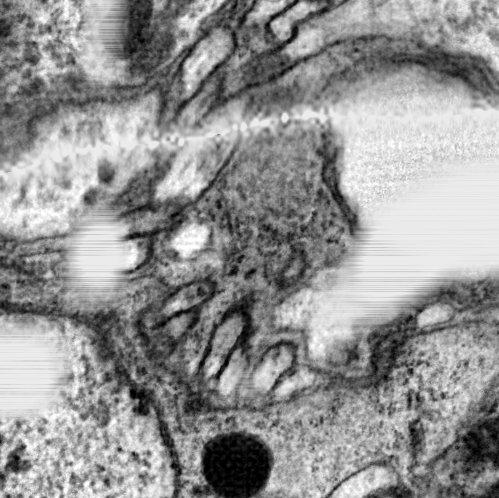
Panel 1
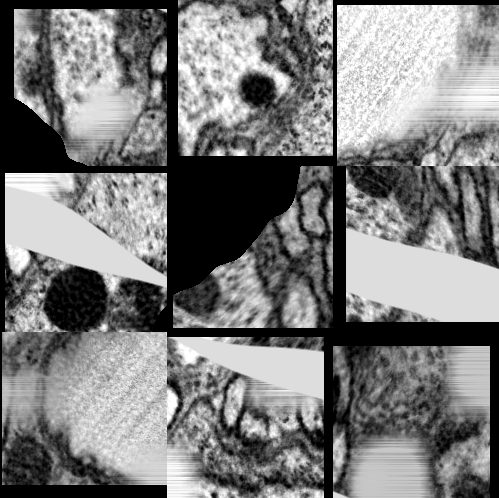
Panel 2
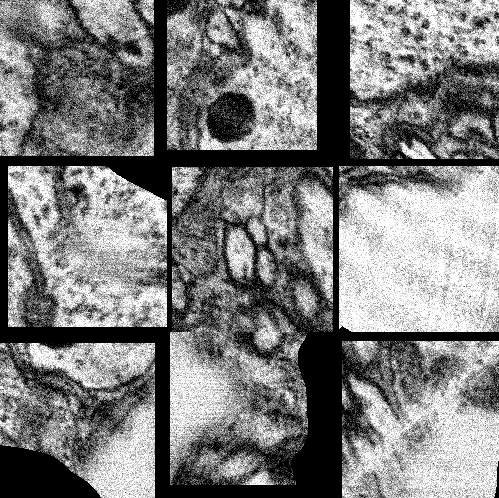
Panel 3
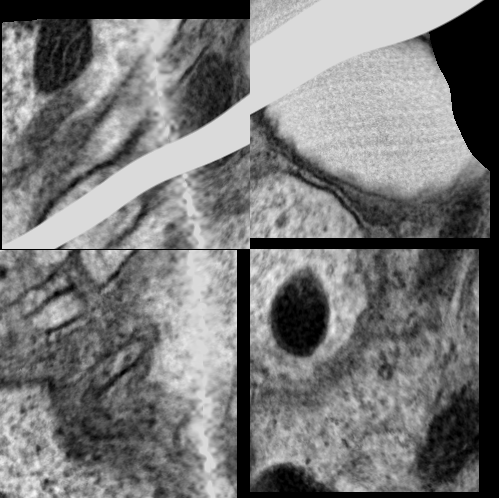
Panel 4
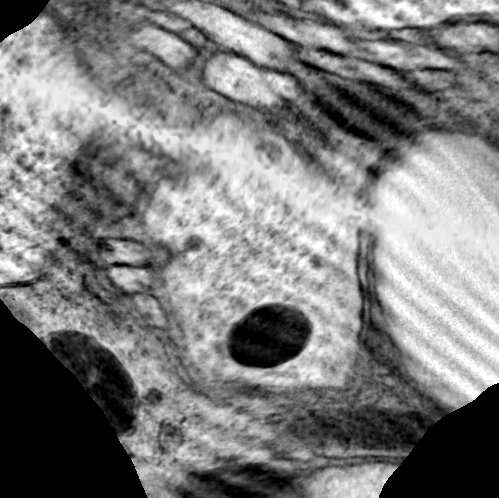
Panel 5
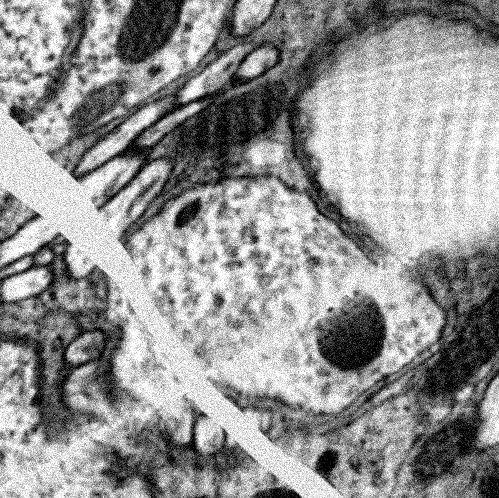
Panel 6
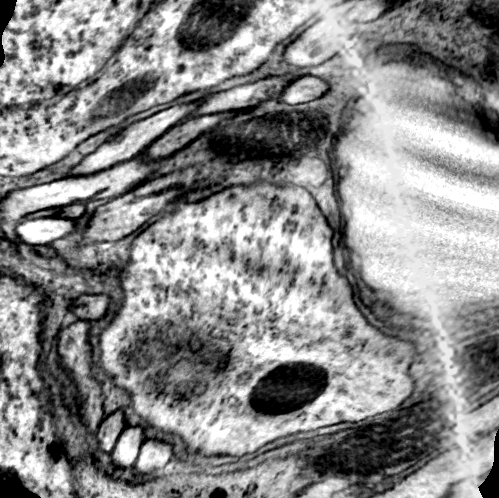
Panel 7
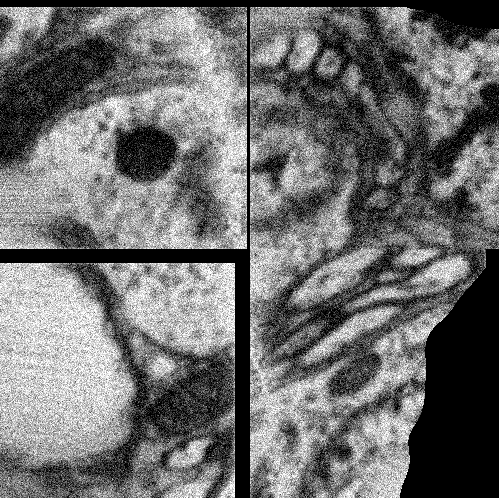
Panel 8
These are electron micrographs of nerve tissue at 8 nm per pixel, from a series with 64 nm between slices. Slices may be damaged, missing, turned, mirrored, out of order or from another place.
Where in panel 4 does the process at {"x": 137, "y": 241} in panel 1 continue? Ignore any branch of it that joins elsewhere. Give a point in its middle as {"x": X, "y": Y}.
{"x": 61, "y": 310}

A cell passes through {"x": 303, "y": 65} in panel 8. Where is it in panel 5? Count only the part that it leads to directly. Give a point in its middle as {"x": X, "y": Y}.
{"x": 129, "y": 280}

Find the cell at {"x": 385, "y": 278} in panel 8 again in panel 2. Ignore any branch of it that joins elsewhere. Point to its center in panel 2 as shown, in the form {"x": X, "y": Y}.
{"x": 161, "y": 59}

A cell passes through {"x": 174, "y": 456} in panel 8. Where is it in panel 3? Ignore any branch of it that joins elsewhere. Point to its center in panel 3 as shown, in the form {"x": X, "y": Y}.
{"x": 266, "y": 334}

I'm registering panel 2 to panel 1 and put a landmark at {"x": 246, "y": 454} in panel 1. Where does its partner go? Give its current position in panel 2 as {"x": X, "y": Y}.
{"x": 75, "y": 282}

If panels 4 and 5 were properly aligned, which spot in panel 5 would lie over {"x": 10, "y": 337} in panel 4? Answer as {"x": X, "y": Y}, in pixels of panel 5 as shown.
{"x": 133, "y": 27}

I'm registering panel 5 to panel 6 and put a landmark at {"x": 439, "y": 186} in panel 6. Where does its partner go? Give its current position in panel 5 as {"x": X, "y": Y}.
{"x": 468, "y": 322}

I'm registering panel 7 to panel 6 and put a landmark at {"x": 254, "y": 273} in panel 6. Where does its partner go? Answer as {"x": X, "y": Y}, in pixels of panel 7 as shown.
{"x": 254, "y": 314}

